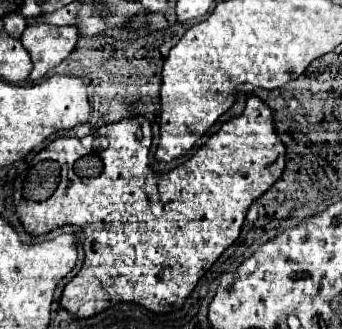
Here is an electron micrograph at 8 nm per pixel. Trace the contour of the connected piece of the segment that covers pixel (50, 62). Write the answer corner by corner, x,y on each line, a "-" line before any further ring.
34,22
24,30
22,44
32,56
34,70
28,76
28,82
36,82
46,76
48,70
58,66
74,50
78,40
78,30
74,26
52,26
46,22

